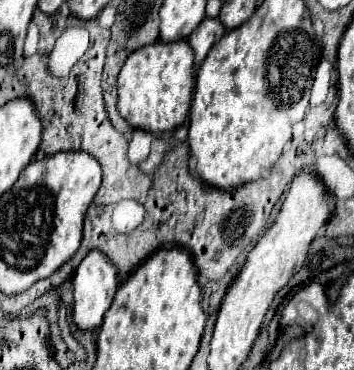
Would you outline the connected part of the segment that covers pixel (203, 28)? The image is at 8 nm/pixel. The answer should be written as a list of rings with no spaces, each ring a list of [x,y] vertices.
[[[207,17],[203,19],[203,23],[199,23],[199,27],[195,27],[195,31],[189,35],[189,45],[195,51],[195,69],[201,65],[209,49],[223,37],[223,33],[225,33],[225,27],[221,25],[219,19]]]

